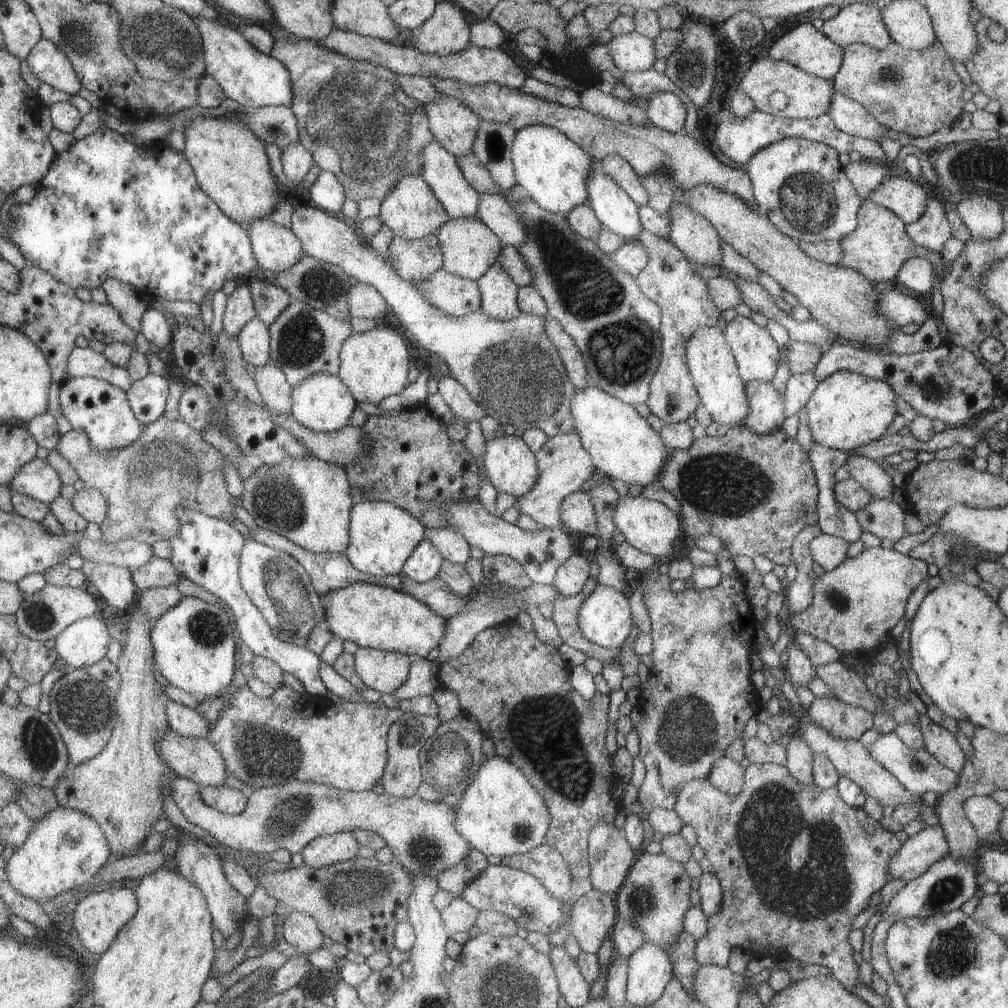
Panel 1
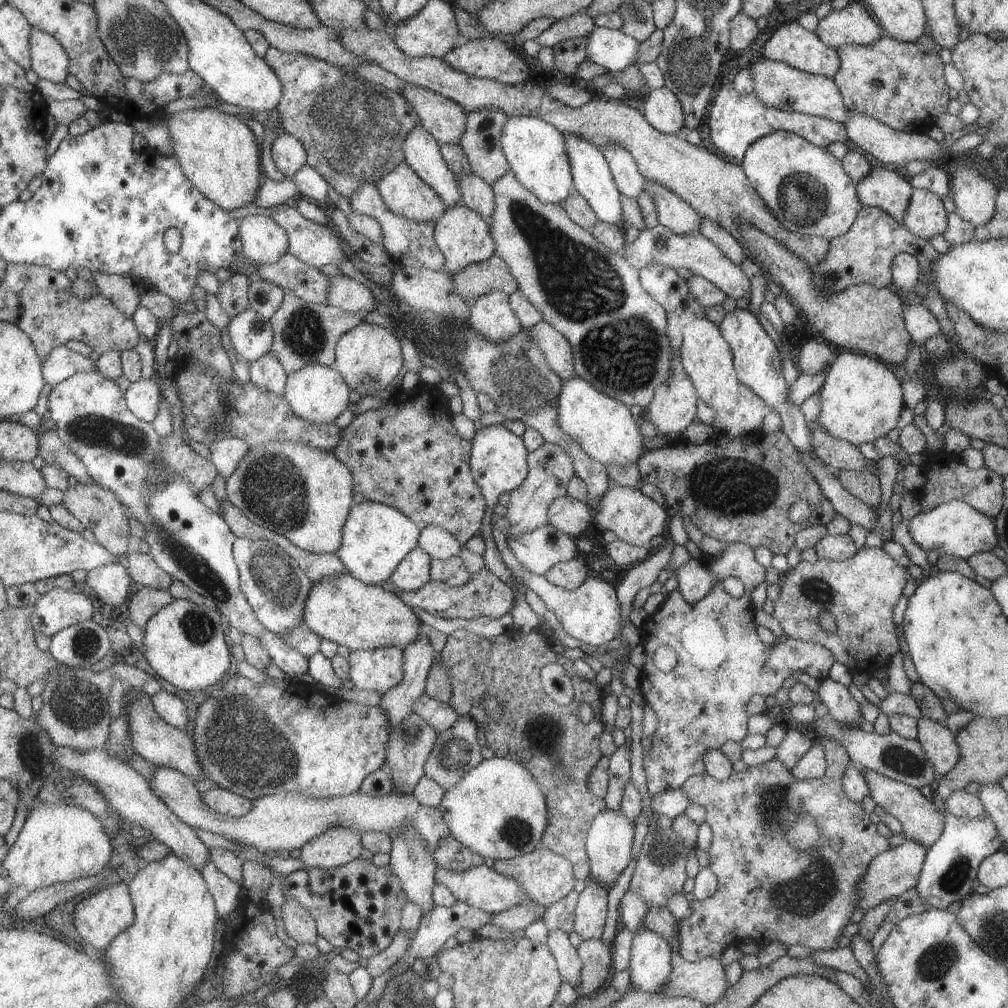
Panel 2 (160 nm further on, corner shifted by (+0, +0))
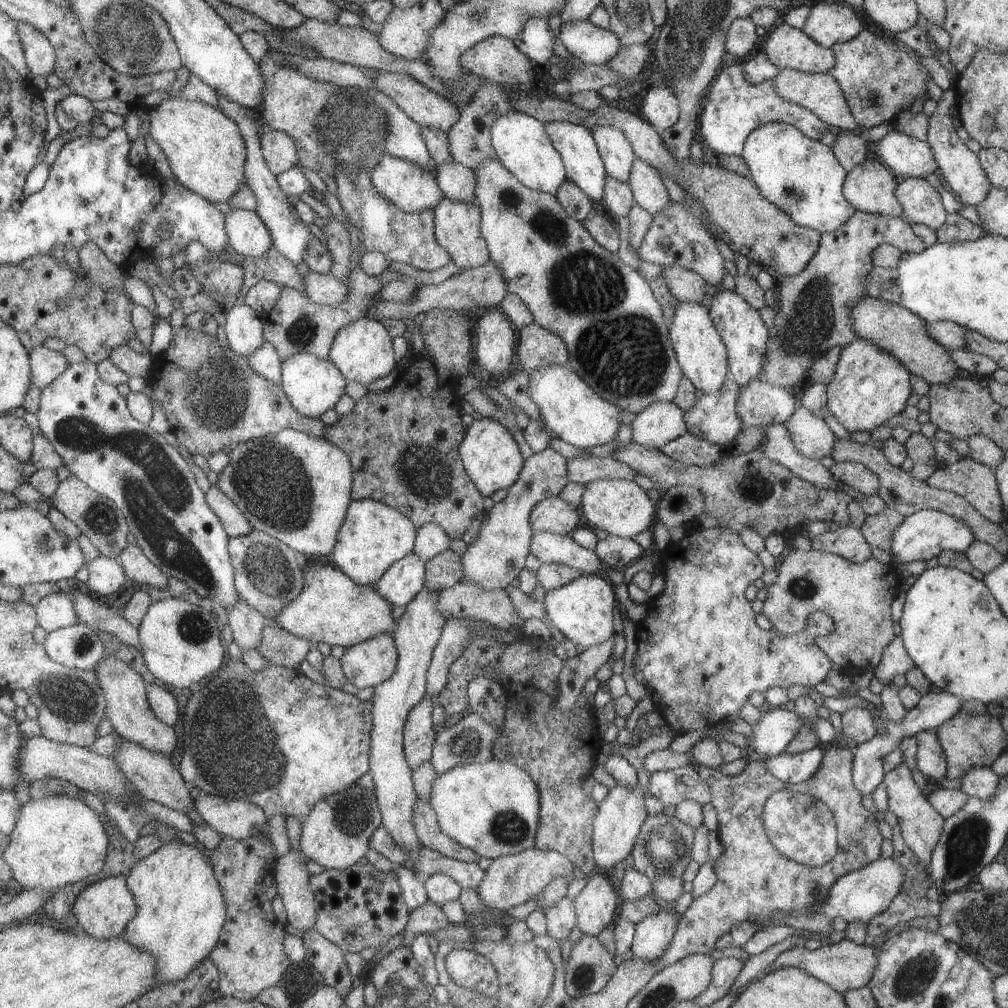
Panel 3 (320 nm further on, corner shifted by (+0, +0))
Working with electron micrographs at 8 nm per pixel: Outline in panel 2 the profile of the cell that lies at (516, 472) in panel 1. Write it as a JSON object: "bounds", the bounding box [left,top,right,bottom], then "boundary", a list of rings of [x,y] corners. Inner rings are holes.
{"bounds":[469,424,528,509],"boundary":[[[509,424],[485,426],[475,432],[469,452],[469,468],[475,484],[479,486],[485,498],[486,507],[494,509],[498,497],[502,493],[511,493],[525,480],[528,472],[527,450],[523,445],[520,431]]]}

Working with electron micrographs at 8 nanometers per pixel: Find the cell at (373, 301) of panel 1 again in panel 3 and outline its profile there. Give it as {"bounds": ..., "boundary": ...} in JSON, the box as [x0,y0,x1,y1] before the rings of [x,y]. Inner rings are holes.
{"bounds":[303,272,347,305],"boundary":[[[307,272],[303,276],[303,293],[311,302],[321,305],[336,305],[347,298],[347,284],[339,282],[331,272],[318,274]]]}

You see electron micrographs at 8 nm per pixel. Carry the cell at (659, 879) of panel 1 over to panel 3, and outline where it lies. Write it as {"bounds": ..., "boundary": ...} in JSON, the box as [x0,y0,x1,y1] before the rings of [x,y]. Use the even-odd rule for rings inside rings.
{"bounds":[630,814,694,883],"boundary":[[[655,814],[647,816],[641,824],[639,834],[635,840],[630,857],[633,859],[634,869],[647,877],[650,883],[655,880],[655,876],[666,873],[667,876],[680,877],[683,870],[687,868],[691,859],[691,847],[694,830],[689,826],[679,822],[674,815]]]}

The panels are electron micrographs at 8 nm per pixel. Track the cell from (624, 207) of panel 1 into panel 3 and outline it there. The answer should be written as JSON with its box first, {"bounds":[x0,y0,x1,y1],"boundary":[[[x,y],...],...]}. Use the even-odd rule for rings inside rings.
{"bounds":[543,122,605,202],"boundary":[[[545,122],[543,124],[547,138],[551,140],[553,148],[557,150],[563,162],[566,179],[573,182],[591,202],[603,200],[603,184],[605,184],[605,170],[601,156],[599,156],[593,136],[583,126],[569,122]]]}

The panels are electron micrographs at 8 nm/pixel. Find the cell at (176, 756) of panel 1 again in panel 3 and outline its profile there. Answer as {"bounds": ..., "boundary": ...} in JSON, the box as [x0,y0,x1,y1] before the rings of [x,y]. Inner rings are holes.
{"bounds":[94,656,176,756],"boundary":[[[104,656],[94,668],[95,678],[101,686],[105,698],[105,718],[111,722],[112,730],[123,740],[139,744],[139,747],[151,752],[159,752],[163,756],[170,756],[175,750],[176,740],[173,725],[166,726],[153,716],[147,705],[145,683],[143,678],[134,672],[121,660],[111,656]]]}

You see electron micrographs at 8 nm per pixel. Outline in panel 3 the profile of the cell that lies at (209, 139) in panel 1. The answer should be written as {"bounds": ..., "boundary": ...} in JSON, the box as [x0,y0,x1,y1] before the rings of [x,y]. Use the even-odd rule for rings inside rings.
{"bounds":[144,97,245,203],"boundary":[[[177,97],[167,98],[159,102],[157,106],[144,108],[149,112],[149,133],[155,144],[159,146],[165,155],[169,169],[177,182],[183,184],[187,190],[201,196],[209,203],[225,202],[245,185],[243,168],[245,164],[245,144],[239,133],[237,124],[227,118],[213,106],[195,101],[181,101]]]}

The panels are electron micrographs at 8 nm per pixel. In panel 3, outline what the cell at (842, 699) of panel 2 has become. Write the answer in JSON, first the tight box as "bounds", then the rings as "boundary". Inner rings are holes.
{"bounds":[840,705,876,745],"boundary":[[[857,705],[841,712],[840,720],[843,734],[847,738],[851,738],[857,745],[865,743],[876,736],[875,724],[873,724],[875,720],[873,720],[871,713],[858,708]]]}

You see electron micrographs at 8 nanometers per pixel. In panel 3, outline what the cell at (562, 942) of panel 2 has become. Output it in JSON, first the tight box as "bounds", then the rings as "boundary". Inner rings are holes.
{"bounds":[544,897,575,944],"boundary":[[[567,897],[561,898],[553,904],[547,912],[544,912],[546,919],[546,934],[555,940],[555,944],[567,940],[575,923],[574,904]]]}

